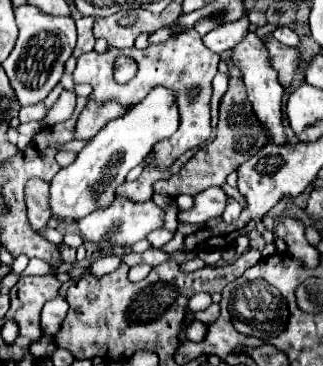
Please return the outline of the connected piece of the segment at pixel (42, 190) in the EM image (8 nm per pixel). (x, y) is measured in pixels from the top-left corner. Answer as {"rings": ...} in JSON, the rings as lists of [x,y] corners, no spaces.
{"rings":[[[39,178],[27,182],[27,210],[33,230],[41,232],[47,226],[51,212],[49,212],[49,186]]]}

